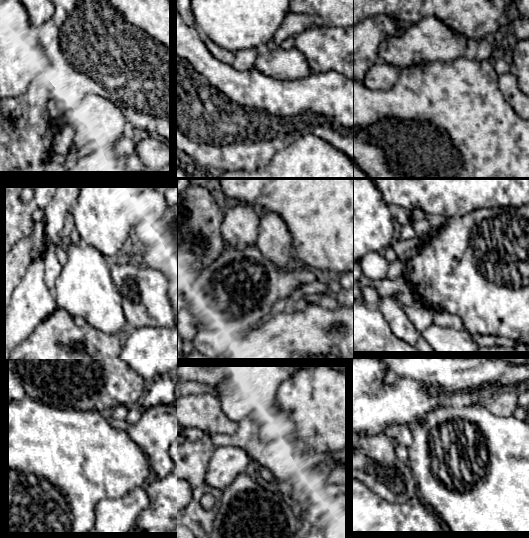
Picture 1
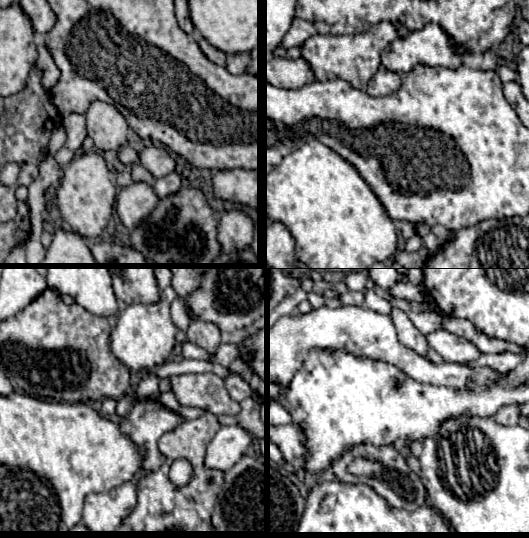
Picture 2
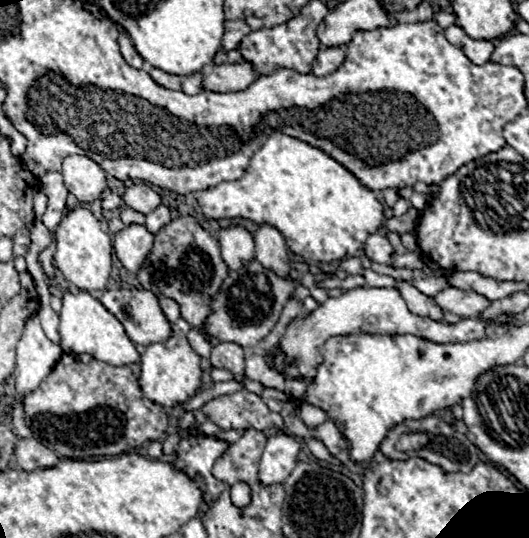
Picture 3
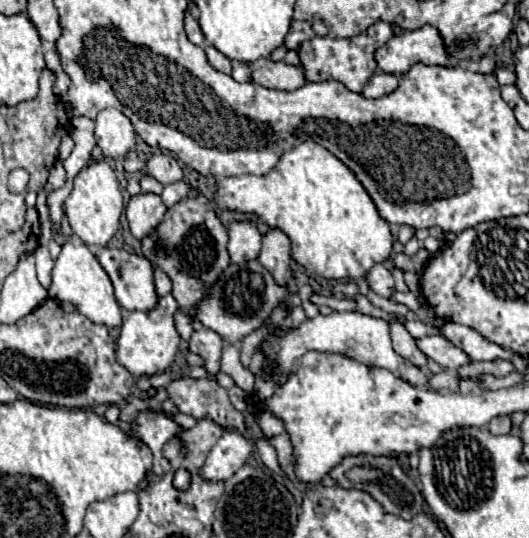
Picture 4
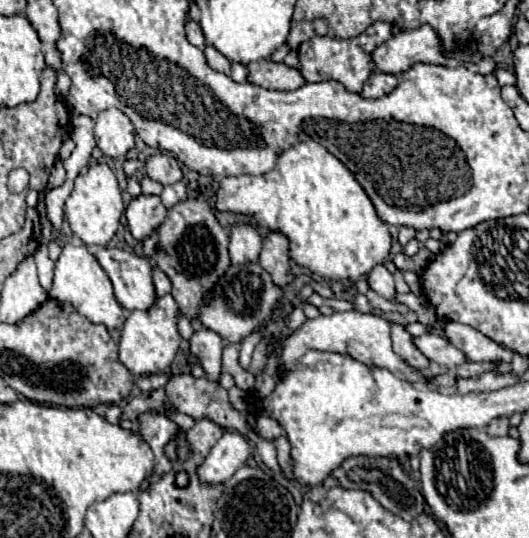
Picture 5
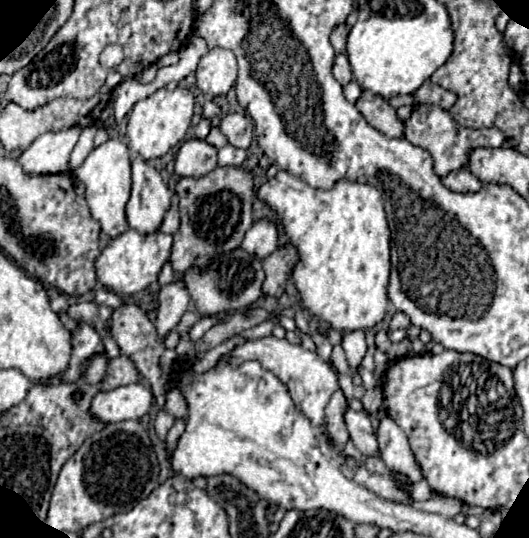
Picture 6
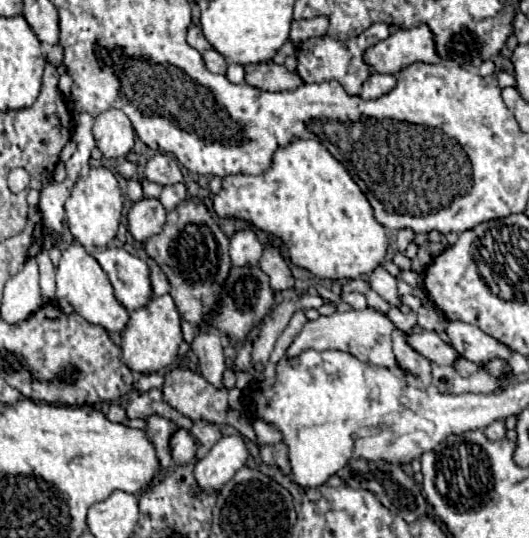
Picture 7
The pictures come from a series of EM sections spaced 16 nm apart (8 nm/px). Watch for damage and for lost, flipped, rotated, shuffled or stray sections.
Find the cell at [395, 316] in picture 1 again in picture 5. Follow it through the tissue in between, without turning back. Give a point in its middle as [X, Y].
[404, 347]

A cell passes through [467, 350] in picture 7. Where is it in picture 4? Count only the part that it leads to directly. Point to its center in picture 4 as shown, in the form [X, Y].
[479, 350]

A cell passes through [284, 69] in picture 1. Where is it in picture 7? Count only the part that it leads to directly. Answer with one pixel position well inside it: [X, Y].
[268, 77]

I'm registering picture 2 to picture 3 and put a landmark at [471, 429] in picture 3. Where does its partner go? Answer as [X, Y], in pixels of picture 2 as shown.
[426, 471]

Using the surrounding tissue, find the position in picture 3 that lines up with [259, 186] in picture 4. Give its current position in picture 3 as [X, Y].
[237, 190]

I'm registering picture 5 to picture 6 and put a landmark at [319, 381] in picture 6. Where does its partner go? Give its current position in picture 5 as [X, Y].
[373, 331]

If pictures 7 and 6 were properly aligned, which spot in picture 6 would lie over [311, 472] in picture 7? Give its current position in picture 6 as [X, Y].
[188, 463]

